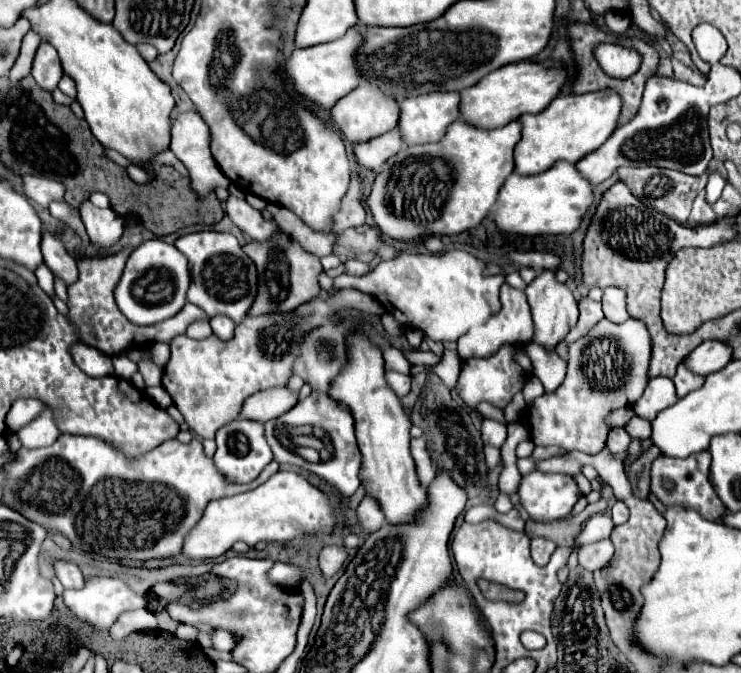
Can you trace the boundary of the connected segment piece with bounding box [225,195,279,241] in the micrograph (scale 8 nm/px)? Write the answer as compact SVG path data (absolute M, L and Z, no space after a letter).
M231 195L227 199L225 211L231 217L231 221L253 241L267 241L269 237L273 237L273 233L279 231L275 221L263 219L263 215L257 209L253 209L245 199L237 199Z

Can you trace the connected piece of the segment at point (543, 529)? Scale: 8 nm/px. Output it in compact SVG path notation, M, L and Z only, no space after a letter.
M600 499L586 508L573 519L561 519L561 521L553 521L553 523L537 523L537 521L527 521L525 523L525 533L527 537L545 537L551 539L557 546L569 546L574 543L575 535L581 531L582 524L589 517L596 513L604 512L606 502Z

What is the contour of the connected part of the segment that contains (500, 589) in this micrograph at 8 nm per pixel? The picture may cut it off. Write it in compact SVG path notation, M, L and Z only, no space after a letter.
M479 579L477 581L481 593L485 599L489 601L521 601L525 595L523 591L515 591L515 589L509 589L505 585L499 585L499 583L493 583L493 581L485 581L485 579Z

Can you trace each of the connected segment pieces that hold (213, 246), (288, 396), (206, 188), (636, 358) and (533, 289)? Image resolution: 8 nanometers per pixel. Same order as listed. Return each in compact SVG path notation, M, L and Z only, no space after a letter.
M199 231L183 235L175 241L175 247L189 259L191 269L191 287L187 299L193 305L199 305L209 317L227 315L239 323L257 293L257 273L253 261L241 251L239 241L231 233L217 231Z
M273 387L259 391L245 399L237 419L249 419L265 423L273 417L279 417L297 403L297 393L291 393L287 387Z
M197 111L179 113L179 117L175 119L175 141L171 141L169 149L187 167L187 171L191 175L191 187L199 195L207 195L209 191L213 191L219 185L221 187L229 187L231 181L221 173L219 165L213 161L213 155L211 155L211 133L209 133L209 125L205 125L205 121L201 119L201 115Z
M607 319L599 321L599 323L589 331L589 335L585 335L585 337L581 337L579 341L575 341L575 343L569 345L567 377L565 377L565 381L561 383L561 387L559 387L555 393L541 395L541 397L537 397L537 399L533 401L533 405L531 405L531 439L533 439L533 443L535 443L535 445L559 445L559 447L563 447L563 449L567 449L567 451L581 451L581 453L587 453L587 455L599 453L599 451L605 447L605 439L607 439L607 425L603 423L605 415L607 415L609 411L617 409L617 407L631 407L631 405L641 397L641 393L643 393L643 389L645 389L645 385L647 385L649 355L651 355L651 343L649 343L649 333L647 333L645 323L641 323L641 321L637 321L637 319L627 319L625 323L619 323L619 325L617 325L617 323L611 323L611 321L607 321Z
M543 271L535 277L535 281L531 285L527 285L525 289L527 293L527 301L531 307L531 315L533 315L533 323L535 323L535 333L533 333L533 343L541 345L547 351L555 351L555 347L567 337L567 333L573 329L573 325L577 323L577 301L571 295L571 291L563 285L555 281L555 273L553 271Z

